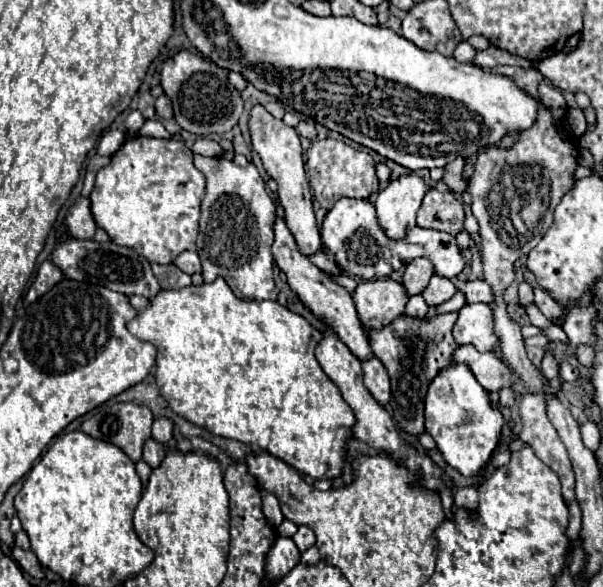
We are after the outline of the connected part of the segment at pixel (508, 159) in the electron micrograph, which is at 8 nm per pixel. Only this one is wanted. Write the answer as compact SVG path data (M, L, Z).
M498 65L492 69L496 75L506 75L514 79L514 83L526 91L530 97L538 101L538 117L530 129L518 131L518 141L510 149L500 149L496 145L484 149L474 165L474 173L468 181L468 193L472 195L472 213L480 225L480 255L484 281L490 283L494 291L494 335L498 335L498 351L502 359L512 367L512 371L522 379L526 391L530 395L544 393L546 377L540 369L528 359L524 337L520 333L520 325L510 319L506 311L504 291L514 281L514 263L518 257L528 255L530 249L538 245L538 239L548 231L554 219L554 207L560 203L562 195L574 187L574 171L578 167L578 145L562 131L558 121L564 121L566 109L548 109L542 105L538 95L538 85L544 81L538 69L522 69L522 67L506 67Z

